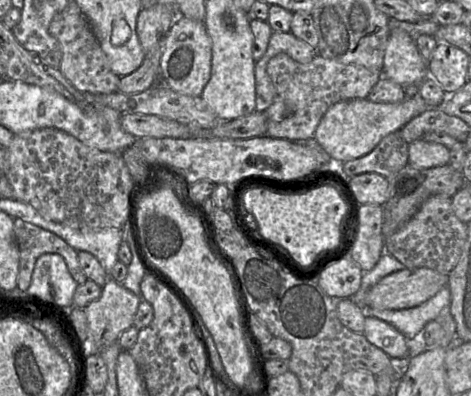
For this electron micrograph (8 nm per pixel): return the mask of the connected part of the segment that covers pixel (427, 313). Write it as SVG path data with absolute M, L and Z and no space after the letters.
M443 286L433 297L412 308L401 310L364 308L368 315L391 324L407 339L413 339L429 321L441 314L450 313L450 303L449 286Z

